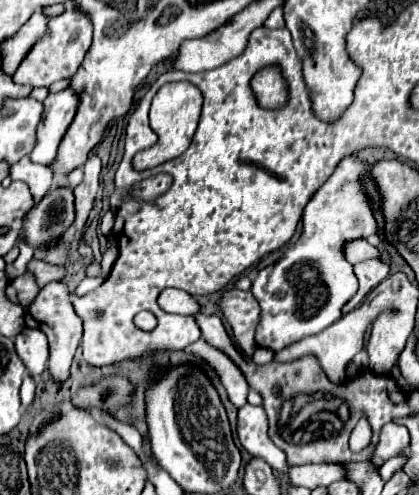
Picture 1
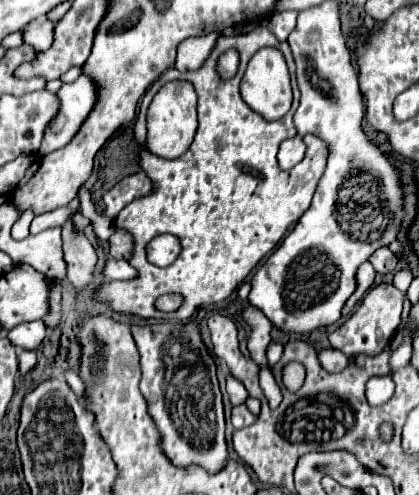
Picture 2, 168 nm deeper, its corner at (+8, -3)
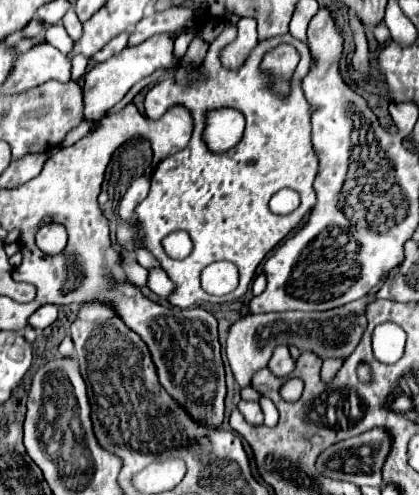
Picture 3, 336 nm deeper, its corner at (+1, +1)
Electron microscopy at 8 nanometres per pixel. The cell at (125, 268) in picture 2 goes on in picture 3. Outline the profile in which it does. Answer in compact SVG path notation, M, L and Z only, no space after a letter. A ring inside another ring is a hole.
M151 269L147 285L153 293L157 293L163 299L167 299L167 295L171 295L171 291L175 291L175 283L171 283L171 279L167 279L167 273L163 269Z

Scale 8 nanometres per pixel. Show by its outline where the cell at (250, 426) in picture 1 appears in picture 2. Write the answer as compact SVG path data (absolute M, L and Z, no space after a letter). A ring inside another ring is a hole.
M238 405L232 409L232 425L234 429L244 429L244 427L250 427L252 423L256 423L256 415L252 415L246 405Z

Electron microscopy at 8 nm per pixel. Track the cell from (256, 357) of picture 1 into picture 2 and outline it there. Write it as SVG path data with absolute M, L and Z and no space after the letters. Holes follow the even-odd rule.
M271 342L269 344L266 352L269 365L274 365L280 360L283 350L284 346L280 343Z

